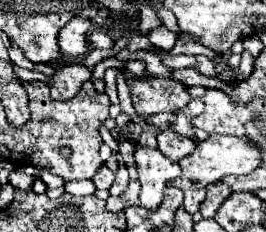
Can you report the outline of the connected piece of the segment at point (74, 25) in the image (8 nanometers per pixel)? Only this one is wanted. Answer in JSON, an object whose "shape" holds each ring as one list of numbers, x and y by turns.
{"shape":[[76,17,65,25,57,35,63,55,83,57,89,51,89,41,87,41,89,29,93,29,93,23,81,17]]}

